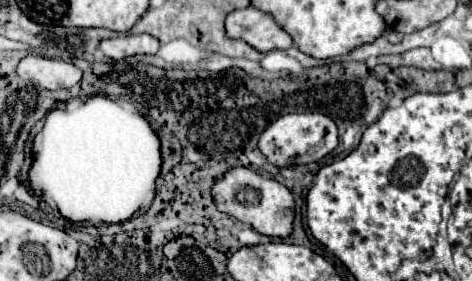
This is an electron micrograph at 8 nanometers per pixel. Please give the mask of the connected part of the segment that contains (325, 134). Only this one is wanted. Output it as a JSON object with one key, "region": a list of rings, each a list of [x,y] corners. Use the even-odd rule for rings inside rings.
{"region":[[[290,113],[274,121],[260,137],[258,147],[264,157],[276,167],[308,165],[320,161],[338,145],[338,129],[334,121],[322,113]]]}

